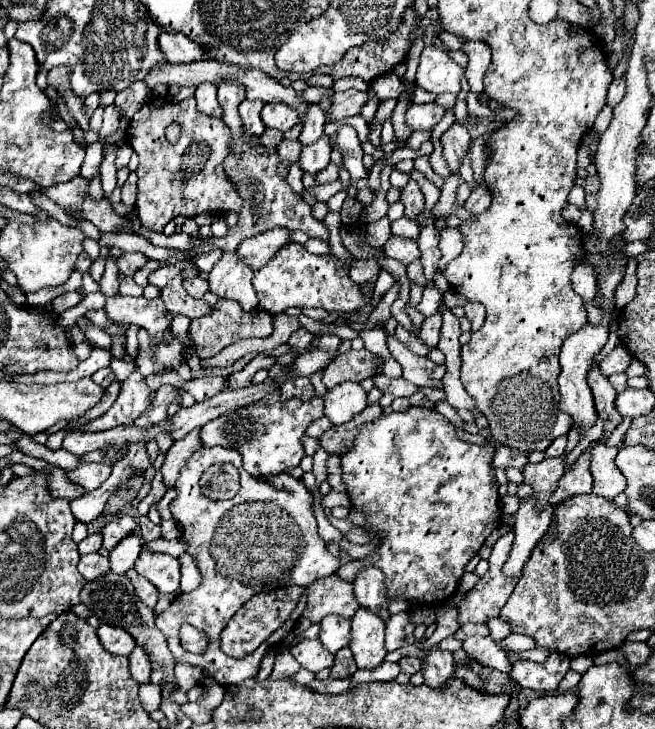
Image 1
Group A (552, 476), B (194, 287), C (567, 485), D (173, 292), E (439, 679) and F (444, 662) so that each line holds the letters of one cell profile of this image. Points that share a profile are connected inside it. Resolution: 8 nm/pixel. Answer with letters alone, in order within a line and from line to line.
A
B
C
D
E F

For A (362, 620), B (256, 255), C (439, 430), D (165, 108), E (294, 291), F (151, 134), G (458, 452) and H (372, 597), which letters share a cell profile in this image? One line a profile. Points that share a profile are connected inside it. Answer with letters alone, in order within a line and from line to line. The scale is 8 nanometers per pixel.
A
B
C G
D F
E
H

